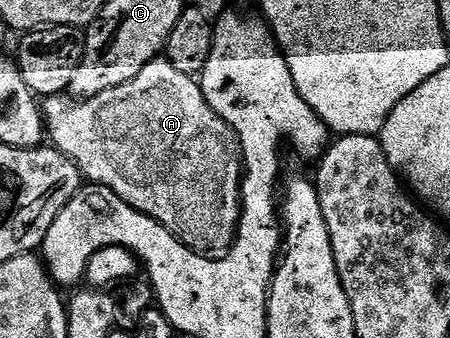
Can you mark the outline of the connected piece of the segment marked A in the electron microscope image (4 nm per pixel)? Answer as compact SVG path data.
M156 60L145 64L145 68L141 68L141 72L137 72L137 76L133 76L133 80L129 80L117 88L109 88L109 92L101 92L97 96L82 100L68 100L63 96L51 96L42 103L41 109L50 145L54 146L56 150L60 150L65 156L69 156L69 160L73 160L73 164L77 164L77 168L88 183L109 188L117 196L121 196L121 200L125 200L125 204L129 204L137 212L161 223L178 242L185 244L195 254L222 256L230 250L231 245L235 243L235 234L239 230L239 218L243 215L243 175L245 173L243 149L239 143L237 132L233 132L233 128L229 128L229 124L225 124L225 120L221 120L221 116L217 116L217 112L213 112L213 108L209 108L203 95L202 85L192 75L177 72L177 68L173 68L173 64L169 64L166 60Z

